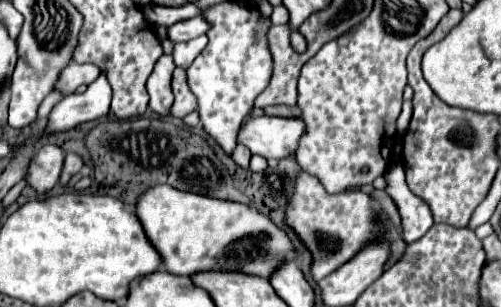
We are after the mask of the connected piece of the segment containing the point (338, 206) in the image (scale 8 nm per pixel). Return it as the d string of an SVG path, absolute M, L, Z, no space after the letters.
M300 171L294 183L294 193L288 197L284 211L286 225L298 235L312 255L312 279L320 281L348 263L362 247L392 239L392 223L380 217L372 205L370 195L362 191L330 195L318 177Z

